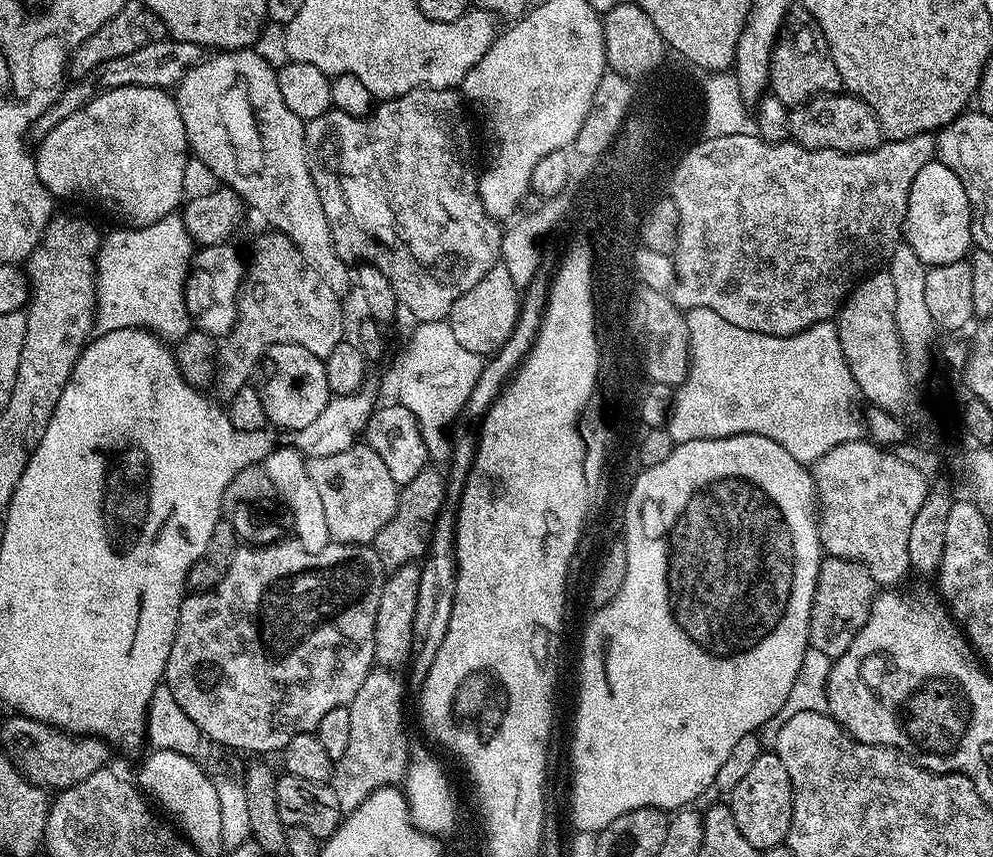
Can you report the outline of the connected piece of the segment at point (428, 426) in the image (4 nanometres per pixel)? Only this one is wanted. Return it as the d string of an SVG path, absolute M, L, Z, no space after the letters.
M447 319L426 320L415 325L412 337L408 340L408 353L404 356L404 361L400 364L400 377L396 380L396 392L399 403L404 404L414 414L418 426L422 430L422 436L428 447L429 457L433 461L447 461L452 454L452 441L448 427L455 422L463 413L464 404L470 398L474 390L474 382L482 374L485 361L470 350L464 349L458 341L454 339L454 330L450 330Z

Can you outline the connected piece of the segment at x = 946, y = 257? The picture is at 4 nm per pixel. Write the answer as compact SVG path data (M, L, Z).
M933 162L922 166L922 170L918 170L918 178L914 178L914 186L910 186L902 240L903 243L910 246L910 250L914 250L914 254L918 254L918 258L922 258L925 266L958 262L969 255L970 249L973 247L972 203L966 194L966 186L962 186L958 174L954 174L954 170L950 170L950 166Z

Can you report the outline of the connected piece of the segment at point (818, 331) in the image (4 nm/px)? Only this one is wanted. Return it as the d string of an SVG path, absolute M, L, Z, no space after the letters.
M705 308L687 309L686 319L688 321L688 359L690 367L683 384L675 389L671 415L666 423L670 438L676 444L685 444L695 440L726 438L738 434L758 434L778 442L778 446L782 446L782 450L786 450L786 454L794 457L799 464L808 466L818 458L822 458L822 454L834 450L834 446L842 446L846 442L865 439L866 408L862 403L858 382L854 382L854 374L850 374L850 366L846 366L846 354L842 354L842 342L838 338L838 330L832 320L824 320L821 324L810 326L793 336L767 336L761 332L742 330L742 326L734 326L734 322L726 322L726 318L714 314L714 310L706 310Z

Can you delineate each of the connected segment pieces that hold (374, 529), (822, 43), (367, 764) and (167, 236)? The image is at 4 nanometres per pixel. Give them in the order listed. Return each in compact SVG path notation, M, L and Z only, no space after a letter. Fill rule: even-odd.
M357 443L355 448L342 450L342 454L326 454L326 458L308 460L308 473L318 486L326 523L330 525L332 540L338 544L372 544L376 535L394 518L400 488L390 478L386 462L367 443Z
M796 6L789 11L786 24L788 29L779 37L772 57L771 95L785 106L804 104L816 96L837 95L844 88L842 74L838 74L834 58L830 58L830 46L826 46L826 38L816 19L806 9Z
M373 667L366 682L347 705L350 714L350 738L346 754L335 761L331 786L338 794L341 813L360 808L380 788L396 786L404 779L408 764L410 736L404 733L404 684L395 671Z
M173 214L141 228L115 229L103 237L96 251L96 322L97 333L113 332L123 328L142 328L155 332L165 342L175 342L186 338L194 325L186 310L184 284L188 281L188 270L194 255L194 245L190 234L184 228L183 219Z

